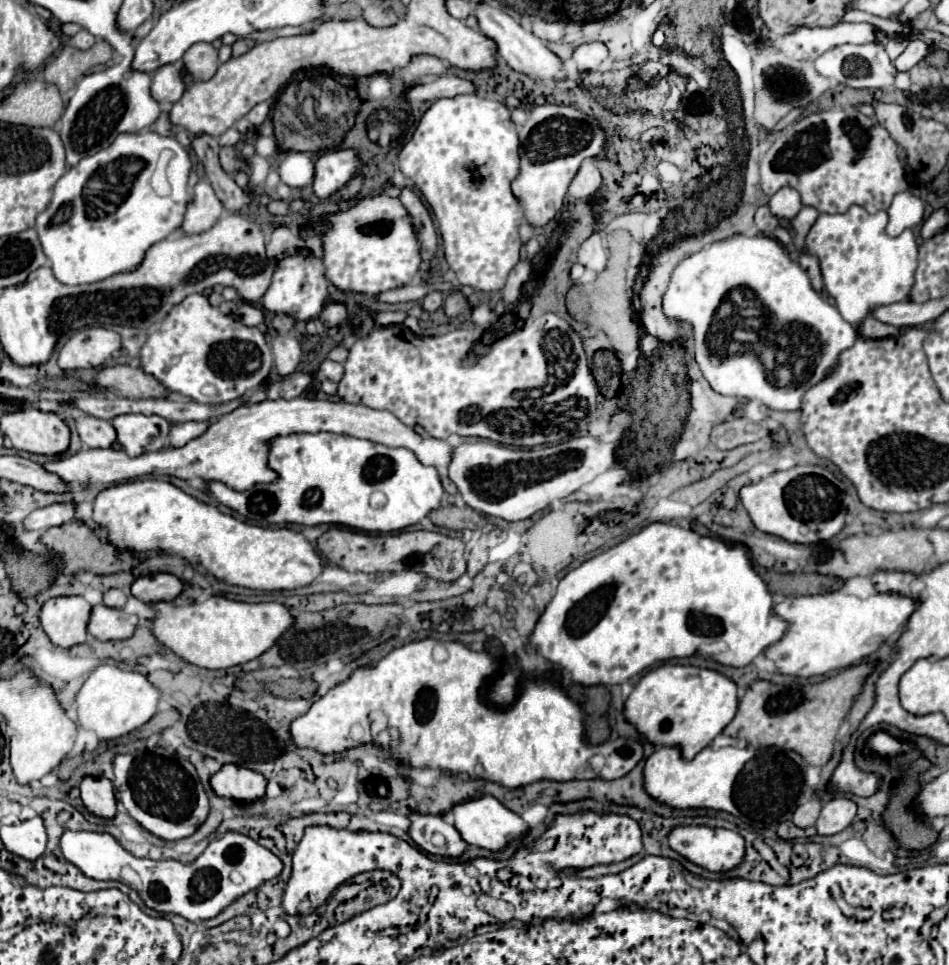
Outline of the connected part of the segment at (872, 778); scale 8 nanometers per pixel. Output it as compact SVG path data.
M846 749L844 759L840 761L840 765L836 767L832 781L830 781L830 789L832 791L846 791L846 793L854 793L860 797L870 797L874 795L880 787L880 777L876 773L868 773L856 767L854 761L854 751L856 749Z

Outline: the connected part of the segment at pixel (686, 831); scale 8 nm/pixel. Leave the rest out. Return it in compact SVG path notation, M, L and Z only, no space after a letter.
M676 825L668 833L668 845L688 861L706 867L708 871L730 871L744 857L744 839L736 831L710 829L704 825Z

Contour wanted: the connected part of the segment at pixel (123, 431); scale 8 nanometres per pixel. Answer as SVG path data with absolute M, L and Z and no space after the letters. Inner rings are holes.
M118 415L112 419L116 441L128 457L138 457L148 451L160 451L168 441L170 423L158 415Z

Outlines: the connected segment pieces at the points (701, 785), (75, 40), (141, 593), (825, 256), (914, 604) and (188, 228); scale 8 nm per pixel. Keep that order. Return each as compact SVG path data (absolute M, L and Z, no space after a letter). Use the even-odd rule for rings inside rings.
M656 747L644 767L644 789L648 789L648 793L652 793L658 801L664 801L676 809L706 807L732 813L732 785L736 785L740 769L744 769L752 757L756 757L756 749L706 747L692 761L686 761L678 747Z
M80 29L74 37L72 37L72 45L78 47L78 49L90 49L94 45L96 37L92 37L86 29Z
M156 573L156 575L144 575L138 577L132 583L132 595L146 601L172 601L182 591L182 581L170 573Z
M850 205L846 213L822 213L806 237L806 251L818 257L824 287L834 297L836 309L856 327L864 321L868 309L904 301L914 287L918 267L916 237L912 229L890 237L886 225L886 211L870 215L860 205Z
M842 591L788 597L776 605L776 615L788 621L788 633L766 649L766 657L776 663L776 669L786 675L810 677L860 663L874 653L892 633L902 627L920 607L918 599L898 593L874 593L866 599L846 595Z
M200 179L194 187L194 199L188 205L182 231L184 233L202 233L204 229L210 229L220 215L224 213L224 205L216 197L214 187L208 179Z

